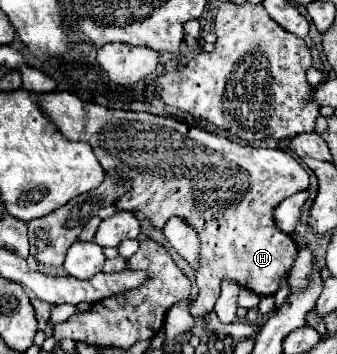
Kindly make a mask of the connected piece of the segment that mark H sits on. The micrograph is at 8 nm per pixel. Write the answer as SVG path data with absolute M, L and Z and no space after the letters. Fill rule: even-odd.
M51 91L45 95L39 95L39 105L43 107L45 115L59 127L59 131L71 139L71 141L85 141L93 147L93 153L97 155L101 167L105 171L121 171L131 183L131 193L123 195L117 201L117 207L121 205L147 205L147 199L151 203L167 203L175 207L159 207L159 205L147 205L147 207L123 207L123 211L141 211L145 217L157 227L163 229L165 221L173 215L187 219L199 239L201 239L201 267L195 273L199 297L193 301L191 313L195 317L201 317L203 313L211 311L217 297L219 287L225 277L233 277L241 287L250 289L257 295L274 295L279 291L279 283L289 275L293 261L297 257L297 243L291 235L279 231L273 221L273 207L275 203L283 201L287 195L299 193L305 187L309 187L309 175L307 171L289 155L279 153L277 149L261 149L251 147L247 143L235 143L231 139L219 137L215 133L209 133L199 127L187 127L187 123L181 123L171 117L157 117L149 113L135 113L135 111L117 111L107 109L95 103L81 101L77 95L67 91ZM211 243L219 243L219 249L211 247Z

